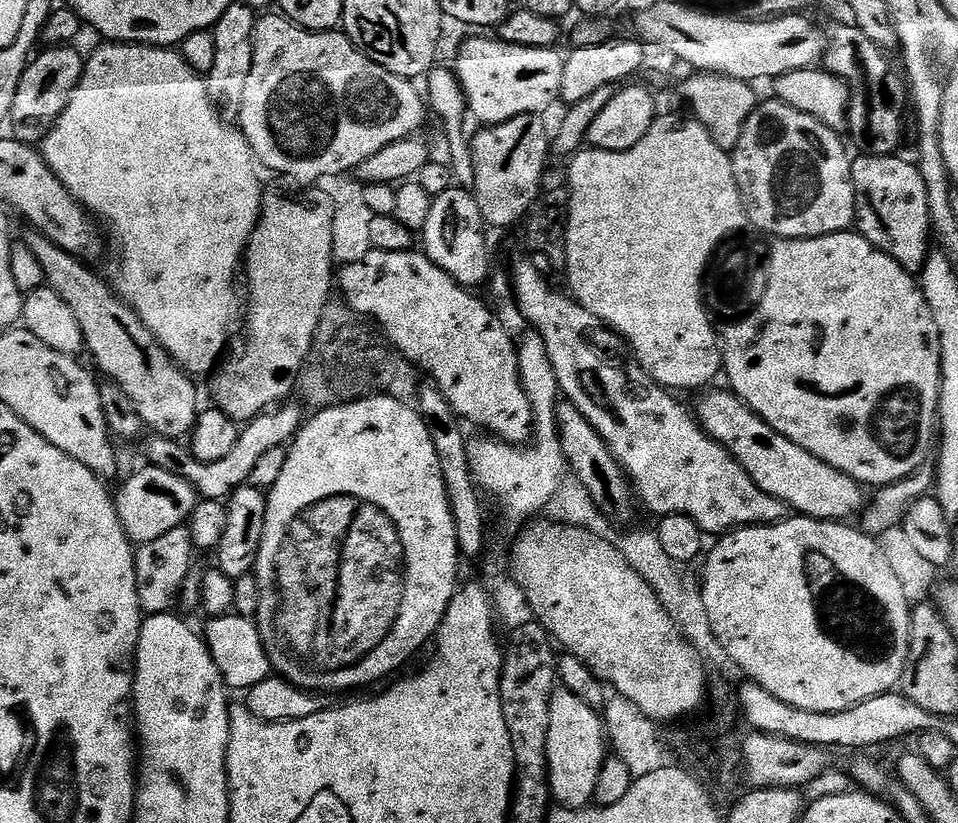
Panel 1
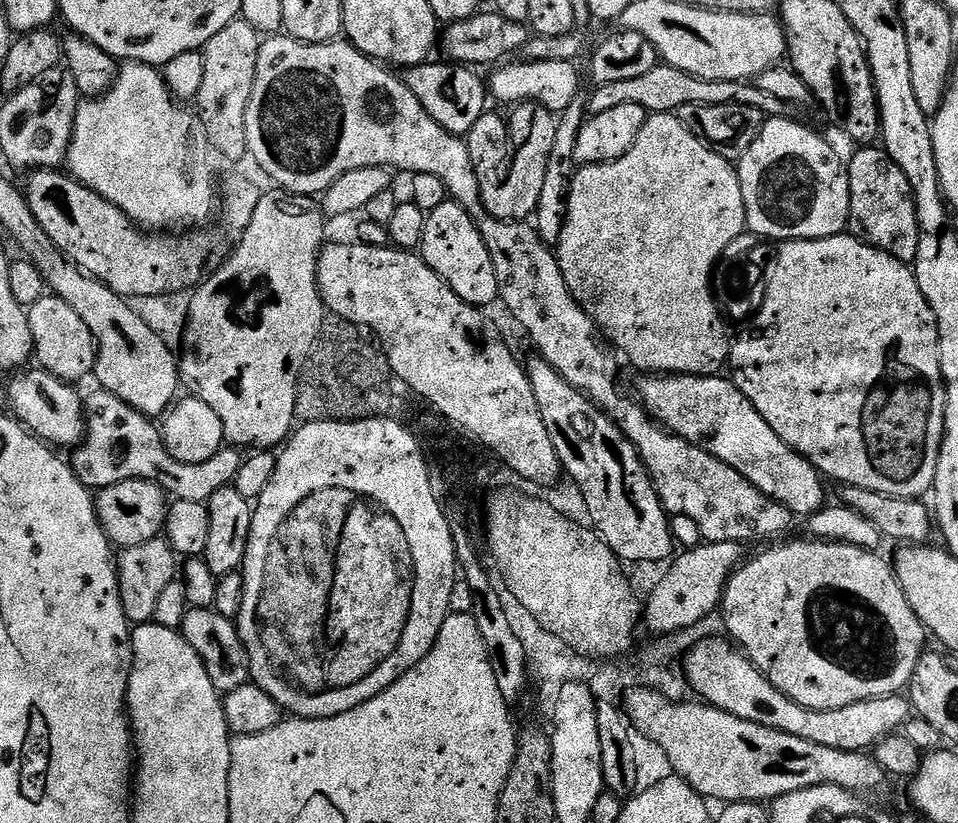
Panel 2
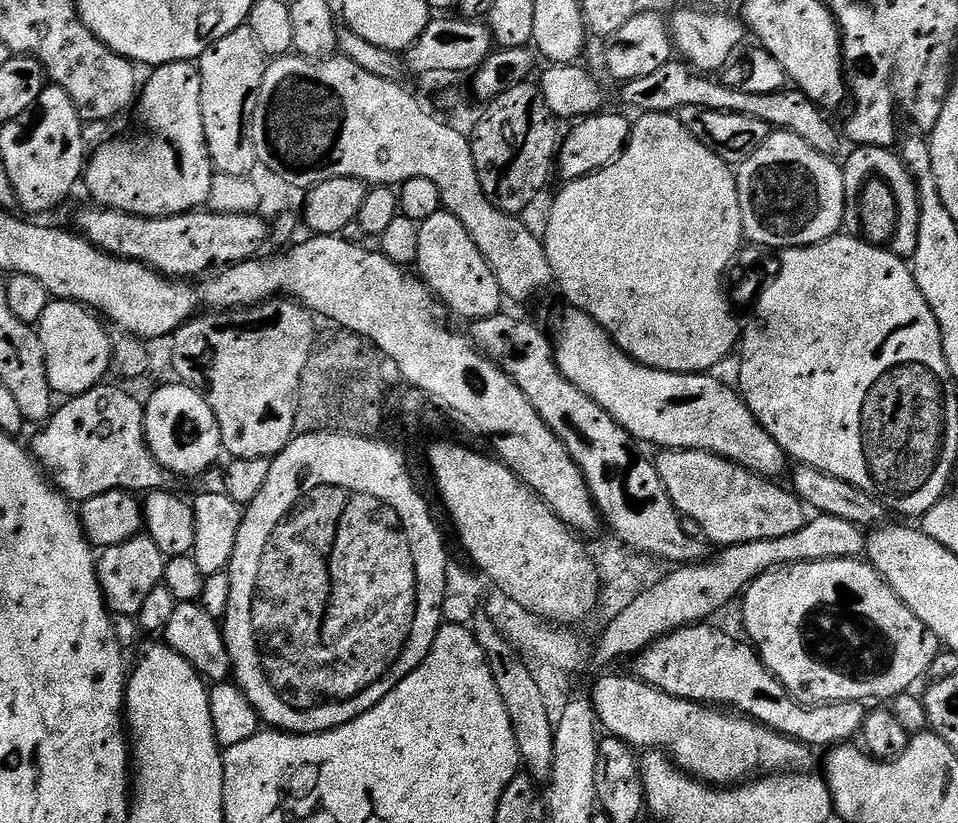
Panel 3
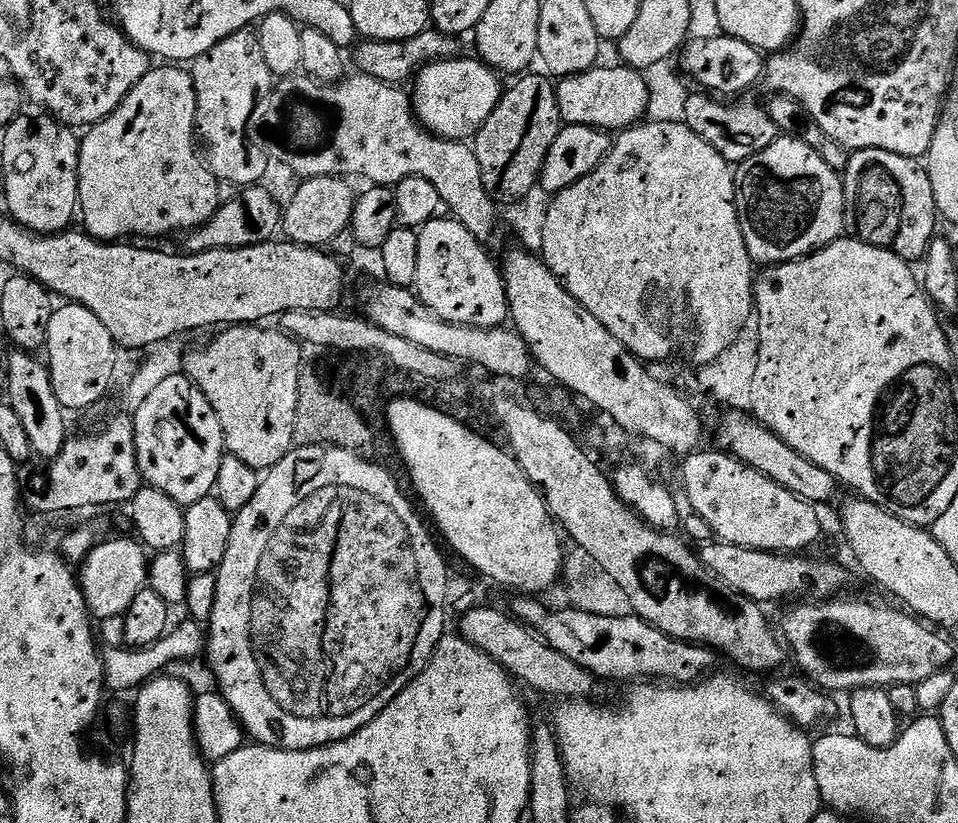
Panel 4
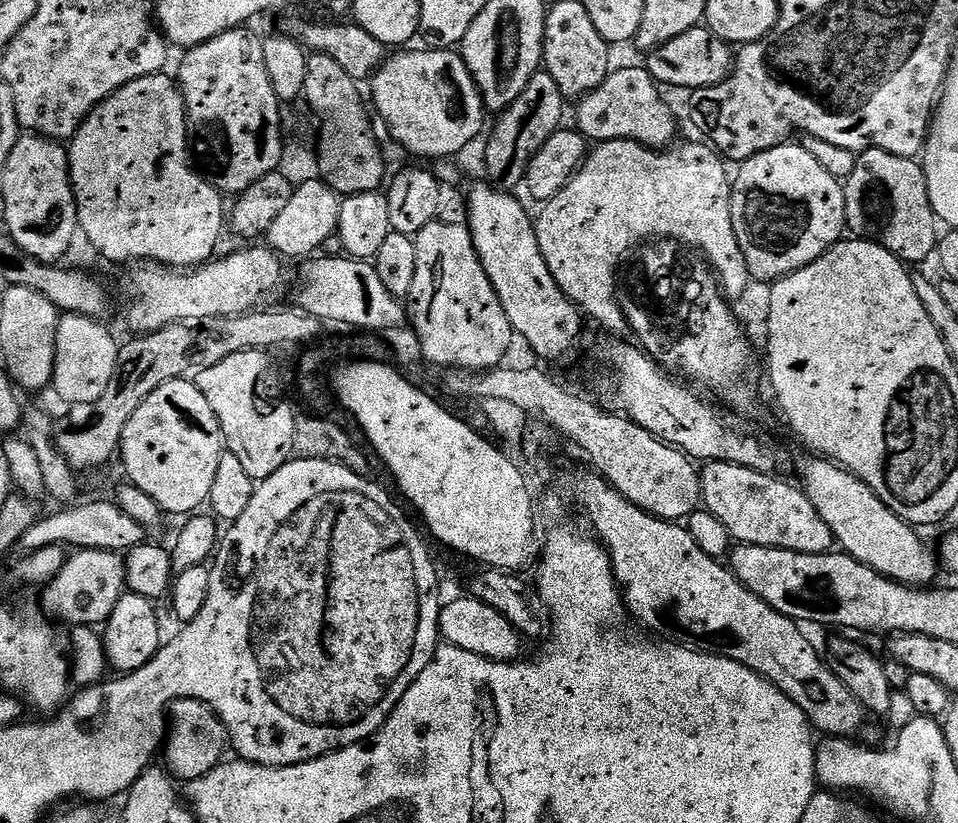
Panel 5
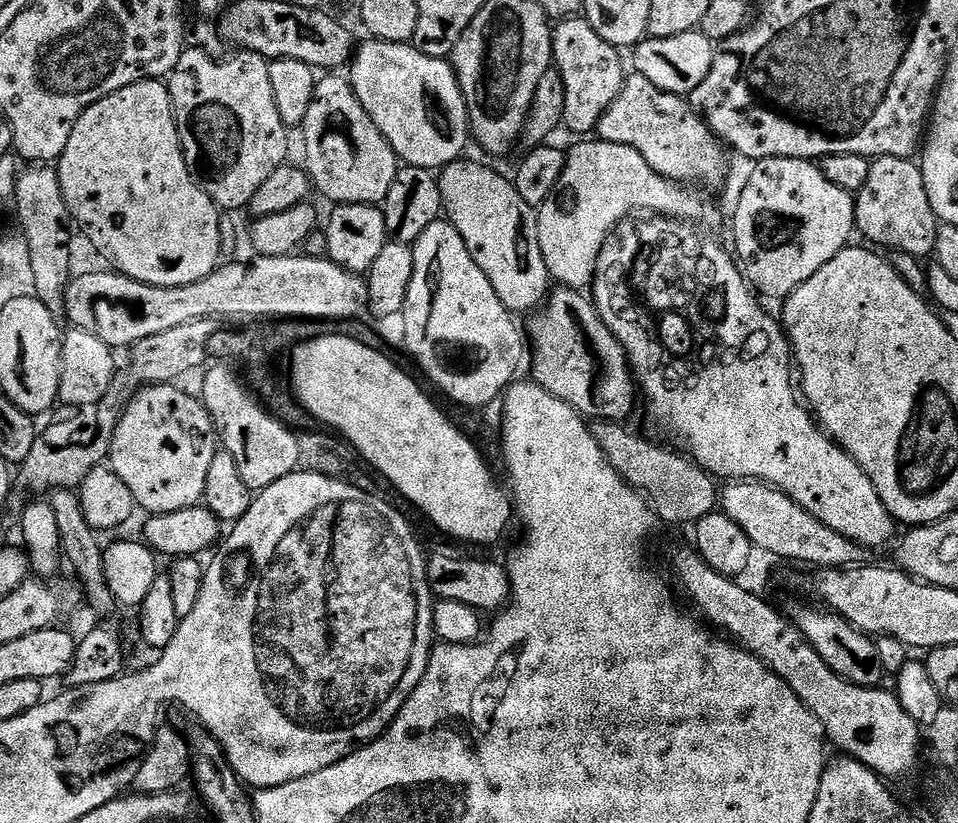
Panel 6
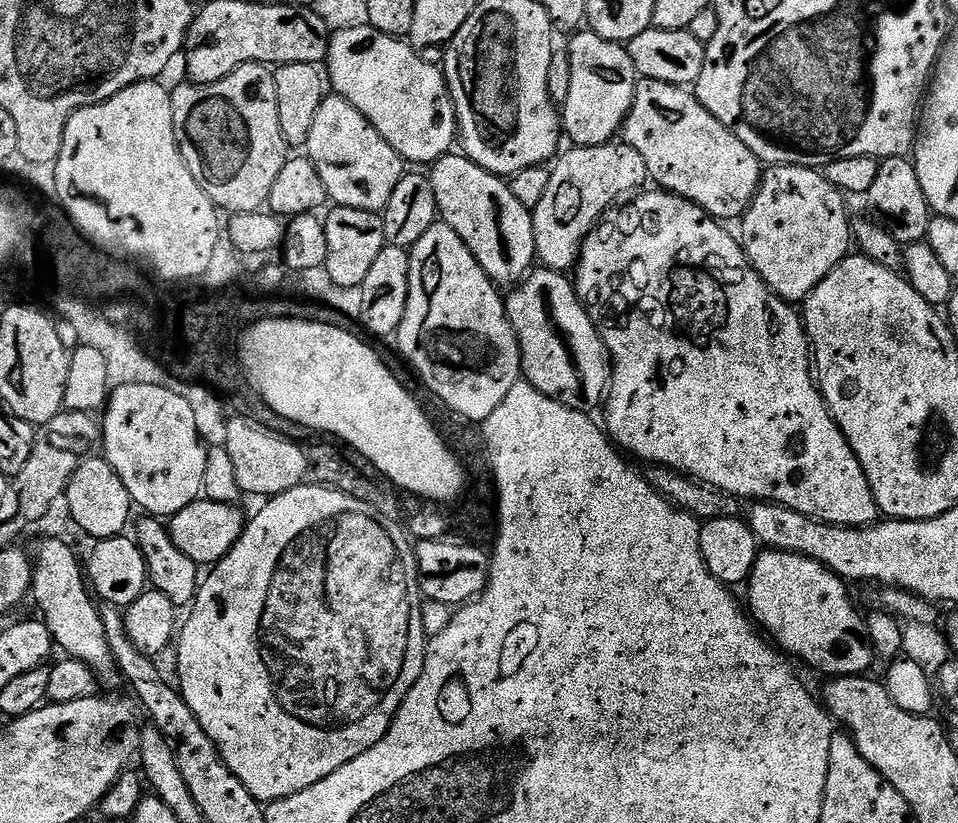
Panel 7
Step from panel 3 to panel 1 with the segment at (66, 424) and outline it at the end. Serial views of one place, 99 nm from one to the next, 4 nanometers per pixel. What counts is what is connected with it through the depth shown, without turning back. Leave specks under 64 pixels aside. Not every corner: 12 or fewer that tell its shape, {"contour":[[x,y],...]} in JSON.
{"contour":[[285,402],[240,428],[230,454],[196,460],[181,441],[149,435],[145,461],[227,501],[262,454],[300,431],[301,405]]}

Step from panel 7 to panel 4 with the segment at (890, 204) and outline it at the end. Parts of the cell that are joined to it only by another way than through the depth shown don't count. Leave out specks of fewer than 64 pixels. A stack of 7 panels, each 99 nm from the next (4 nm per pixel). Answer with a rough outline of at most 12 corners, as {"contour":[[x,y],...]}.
{"contour":[[890,150],[849,155],[842,176],[884,164],[904,188],[904,232],[896,255],[923,261],[938,236],[927,167]]}

